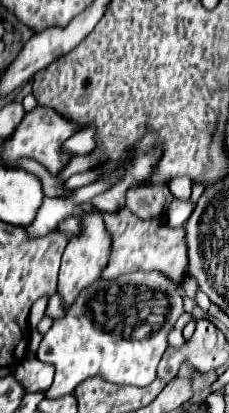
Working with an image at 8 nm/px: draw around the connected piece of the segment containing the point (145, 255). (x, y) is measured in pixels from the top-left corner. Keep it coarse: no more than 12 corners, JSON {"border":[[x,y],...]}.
{"border":[[129,208],[103,214],[111,256],[101,278],[187,276],[185,228]]}

